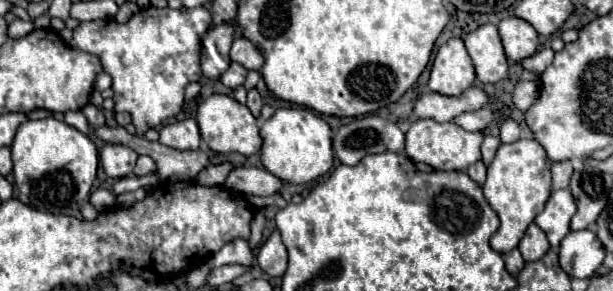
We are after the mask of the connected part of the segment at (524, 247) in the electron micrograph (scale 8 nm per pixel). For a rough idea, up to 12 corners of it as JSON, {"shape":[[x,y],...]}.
{"shape":[[531,224],[519,242],[525,262],[539,260],[549,242],[545,232]]}

